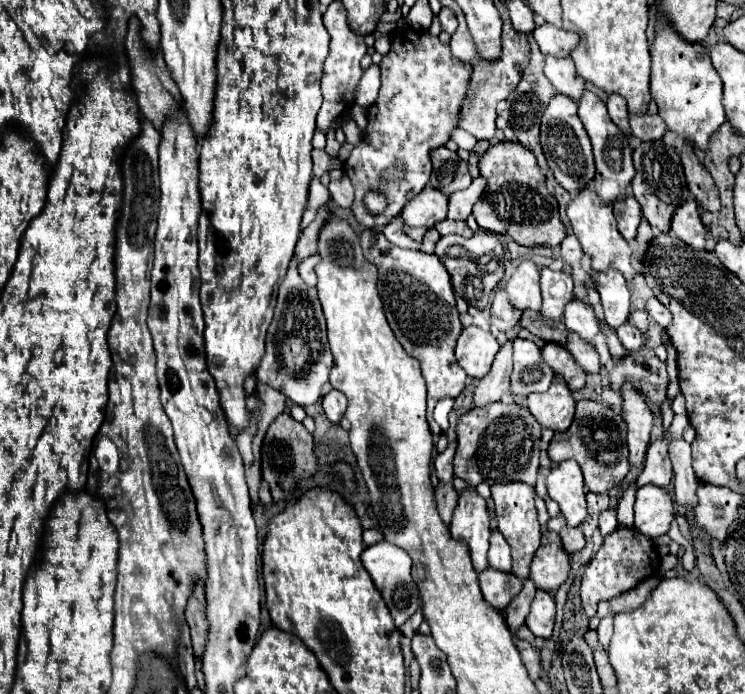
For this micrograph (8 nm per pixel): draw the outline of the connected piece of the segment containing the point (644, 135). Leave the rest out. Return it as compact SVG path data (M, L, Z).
M632 114L630 126L632 126L632 136L640 140L660 140L668 130L668 126L660 116L650 116L650 114L644 114L644 116Z

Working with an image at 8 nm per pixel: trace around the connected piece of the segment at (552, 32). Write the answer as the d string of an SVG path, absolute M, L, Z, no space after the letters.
M542 24L534 30L534 38L540 46L540 52L546 56L556 56L556 58L566 58L570 56L572 48L580 42L580 38L574 32L560 30L552 24Z

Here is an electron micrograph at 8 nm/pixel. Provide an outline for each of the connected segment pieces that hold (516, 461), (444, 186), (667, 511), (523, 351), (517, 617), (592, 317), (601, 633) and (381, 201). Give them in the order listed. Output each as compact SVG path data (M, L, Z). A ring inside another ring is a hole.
M496 402L496 404L486 404L484 408L472 408L466 414L462 414L462 418L458 420L456 434L458 434L458 450L454 456L454 474L464 482L472 486L478 486L480 482L486 482L490 486L506 484L506 482L524 482L532 488L536 486L538 454L540 454L538 442L542 436L542 428L538 420L532 416L532 412L528 412L526 406L520 406L516 402L510 404Z
M436 148L430 152L432 160L432 176L430 186L444 192L446 196L454 194L456 190L464 190L470 186L472 178L468 172L468 164L458 158L456 152L448 148Z
M646 484L636 492L634 528L648 538L658 538L668 532L674 520L674 502L662 488Z
M516 338L514 340L514 372L512 372L512 392L528 396L532 392L544 392L554 380L552 368L544 364L540 348L530 342Z
M526 580L520 594L516 596L516 600L512 600L512 604L508 604L506 622L508 622L508 628L512 632L516 632L524 624L528 610L530 610L530 604L534 600L534 594L536 594L536 586L532 584L532 580Z
M570 300L564 308L564 324L568 330L578 332L584 340L592 340L598 334L598 320L594 310L582 300Z
M612 616L600 620L600 626L598 626L596 632L598 632L598 640L600 640L600 644L602 644L604 648L608 648L610 638L612 638Z
M376 190L368 192L366 198L364 198L364 202L366 202L368 210L372 210L374 214L376 214L376 212L382 212L382 210L386 208L386 198L384 198L384 194L380 194L380 192L376 192Z

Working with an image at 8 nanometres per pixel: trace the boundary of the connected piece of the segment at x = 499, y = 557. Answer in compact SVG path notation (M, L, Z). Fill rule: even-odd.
M494 530L490 536L490 550L488 550L488 564L496 570L510 572L512 568L512 556L510 556L510 546L504 540L504 536Z

